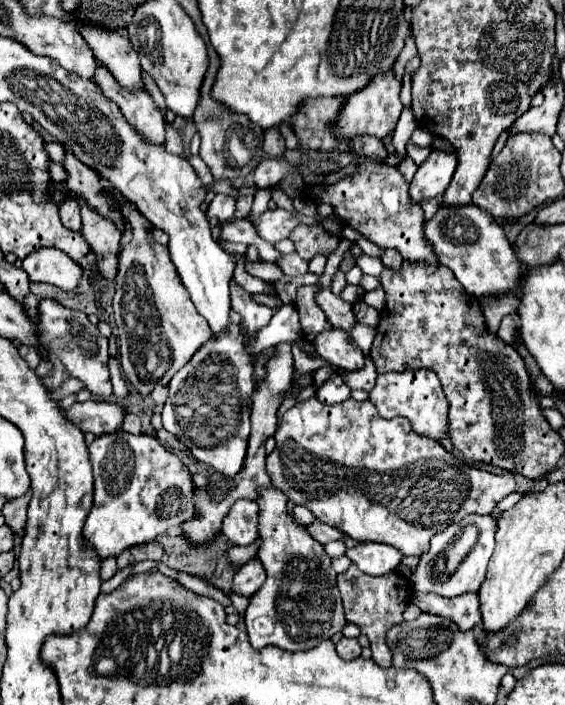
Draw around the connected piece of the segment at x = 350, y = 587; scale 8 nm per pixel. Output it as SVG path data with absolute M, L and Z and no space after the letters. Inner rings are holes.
M351 564L347 572L337 574L337 588L339 588L341 598L343 598L347 622L357 624L361 634L365 634L369 638L373 660L381 668L389 668L391 660L393 660L393 654L391 654L391 650L385 642L385 636L387 636L387 630L391 630L395 624L403 622L403 612L409 606L409 602L413 598L413 592L415 592L411 580L403 574L369 576L365 572L361 572L355 564Z

